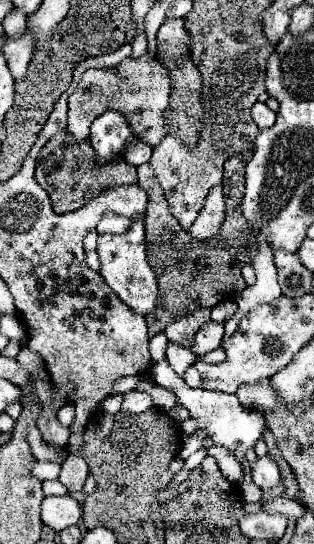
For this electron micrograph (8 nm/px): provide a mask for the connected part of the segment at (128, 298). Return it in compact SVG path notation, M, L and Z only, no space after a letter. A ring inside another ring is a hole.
M134 216L132 224L122 234L100 234L96 252L100 256L100 274L116 296L134 312L146 316L154 310L158 298L158 278L148 262L146 238L144 238L144 216Z

